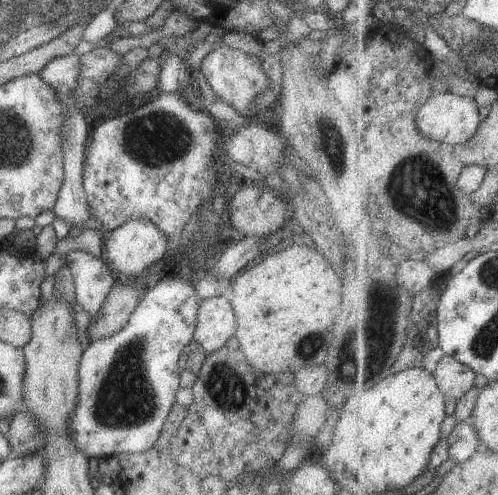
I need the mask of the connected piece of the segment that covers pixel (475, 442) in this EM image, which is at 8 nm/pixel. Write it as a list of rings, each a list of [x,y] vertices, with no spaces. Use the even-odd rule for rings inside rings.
[[[470,421],[457,422],[448,436],[450,457],[463,462],[482,449],[482,442]]]

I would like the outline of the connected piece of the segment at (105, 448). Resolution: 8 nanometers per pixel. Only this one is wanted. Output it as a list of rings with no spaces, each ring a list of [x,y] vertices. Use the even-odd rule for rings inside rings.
[[[175,272],[167,274],[161,280],[158,280],[154,286],[145,289],[137,306],[131,311],[125,326],[123,326],[119,332],[116,332],[107,338],[95,339],[94,341],[89,342],[86,349],[83,350],[78,364],[78,391],[75,399],[74,411],[70,412],[70,417],[66,420],[66,429],[74,442],[75,448],[78,448],[83,454],[86,454],[87,458],[95,457],[100,459],[115,457],[118,454],[123,453],[142,453],[155,444],[160,430],[167,419],[167,414],[169,414],[171,407],[174,405],[175,392],[179,388],[180,370],[178,368],[178,358],[181,354],[181,348],[192,340],[194,333],[199,299],[197,293],[195,293],[195,287],[190,282],[190,276],[183,276]]]

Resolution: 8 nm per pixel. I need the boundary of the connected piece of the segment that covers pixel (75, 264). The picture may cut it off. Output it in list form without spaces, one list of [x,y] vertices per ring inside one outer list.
[[[82,250],[67,251],[65,260],[74,280],[77,309],[89,315],[89,321],[114,285],[110,268],[101,257]]]

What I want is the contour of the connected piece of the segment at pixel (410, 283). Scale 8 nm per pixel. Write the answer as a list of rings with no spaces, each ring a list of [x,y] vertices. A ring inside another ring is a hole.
[[[407,258],[407,260],[400,260],[394,274],[394,282],[412,295],[418,295],[431,286],[431,281],[437,274],[439,273],[435,273],[427,260],[418,261]]]

